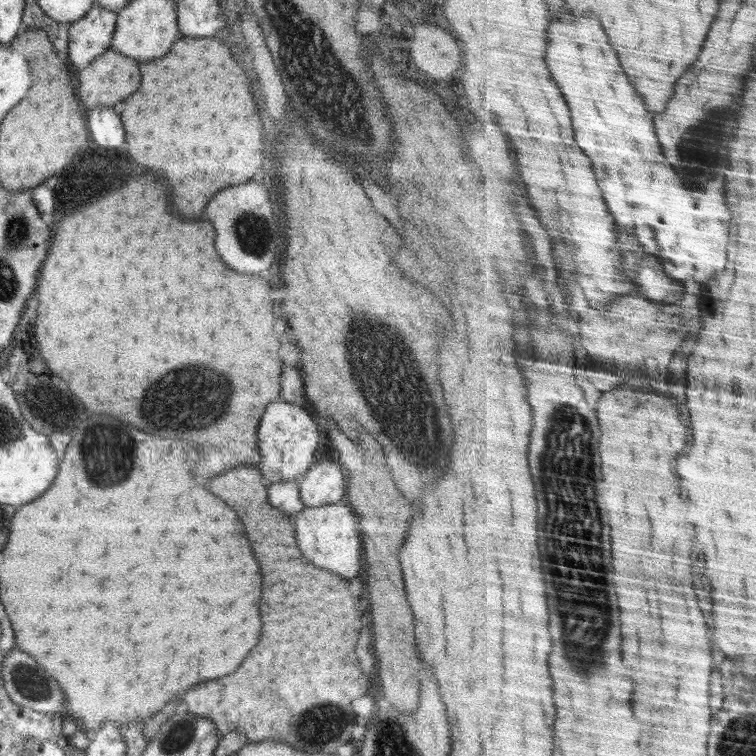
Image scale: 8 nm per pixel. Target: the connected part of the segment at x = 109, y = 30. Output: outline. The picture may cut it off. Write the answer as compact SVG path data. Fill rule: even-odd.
M94 6L80 20L70 23L68 60L79 70L111 48L117 12Z

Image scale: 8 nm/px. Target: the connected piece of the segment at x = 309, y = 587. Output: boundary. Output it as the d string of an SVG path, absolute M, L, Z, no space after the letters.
M258 466L228 470L212 478L206 488L242 518L262 568L264 608L260 608L260 616L264 626L258 646L234 676L224 676L220 686L202 682L184 694L187 711L212 719L220 736L236 730L244 732L252 743L276 740L304 752L334 752L352 736L356 722L352 700L370 688L356 658L358 640L366 630L358 612L360 602L352 596L348 580L316 568L302 555L292 518L268 501L268 485Z

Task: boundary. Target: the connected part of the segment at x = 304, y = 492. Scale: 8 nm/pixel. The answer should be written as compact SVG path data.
M318 462L298 481L300 499L306 507L346 503L347 477L338 462Z

